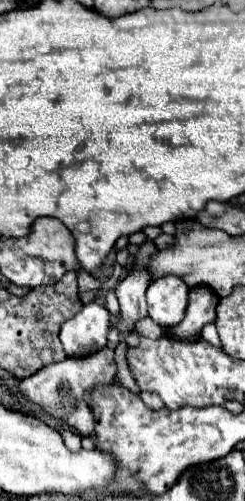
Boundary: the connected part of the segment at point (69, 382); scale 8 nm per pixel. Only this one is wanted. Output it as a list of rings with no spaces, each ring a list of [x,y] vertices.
[[[103,347],[97,353],[85,355],[85,357],[67,357],[65,361],[47,365],[39,369],[35,375],[19,381],[19,391],[25,399],[41,405],[45,411],[49,411],[53,417],[65,421],[67,427],[79,431],[79,435],[89,435],[93,433],[93,413],[87,407],[87,393],[91,387],[97,385],[107,385],[117,373],[117,363],[115,363],[115,349]]]

